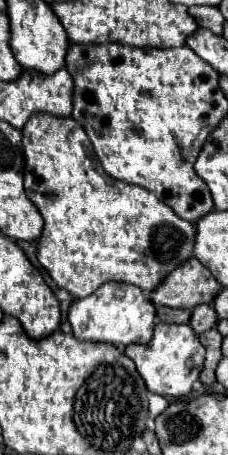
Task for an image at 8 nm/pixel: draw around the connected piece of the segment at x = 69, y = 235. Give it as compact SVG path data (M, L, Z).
M34 113L22 127L24 145L24 189L28 199L38 207L44 229L38 239L36 257L48 271L52 281L70 291L72 297L88 297L100 285L108 281L122 281L140 287L150 293L168 271L192 257L194 225L180 219L172 209L156 199L152 191L116 181L102 169L92 145L88 143L86 131L74 119L60 119L54 115Z

